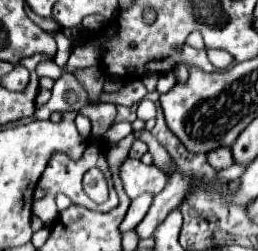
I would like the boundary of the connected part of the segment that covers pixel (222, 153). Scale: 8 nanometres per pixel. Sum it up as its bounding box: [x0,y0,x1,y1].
[208,147,234,171]

